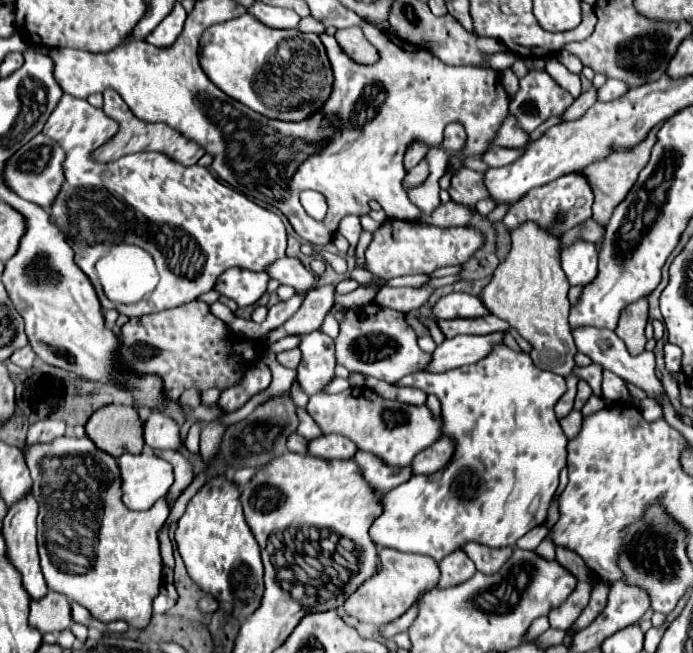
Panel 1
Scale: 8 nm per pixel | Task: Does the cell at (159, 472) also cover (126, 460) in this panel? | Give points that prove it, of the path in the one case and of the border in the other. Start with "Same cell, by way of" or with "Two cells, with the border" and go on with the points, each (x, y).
Same cell, by way of (143, 461)

